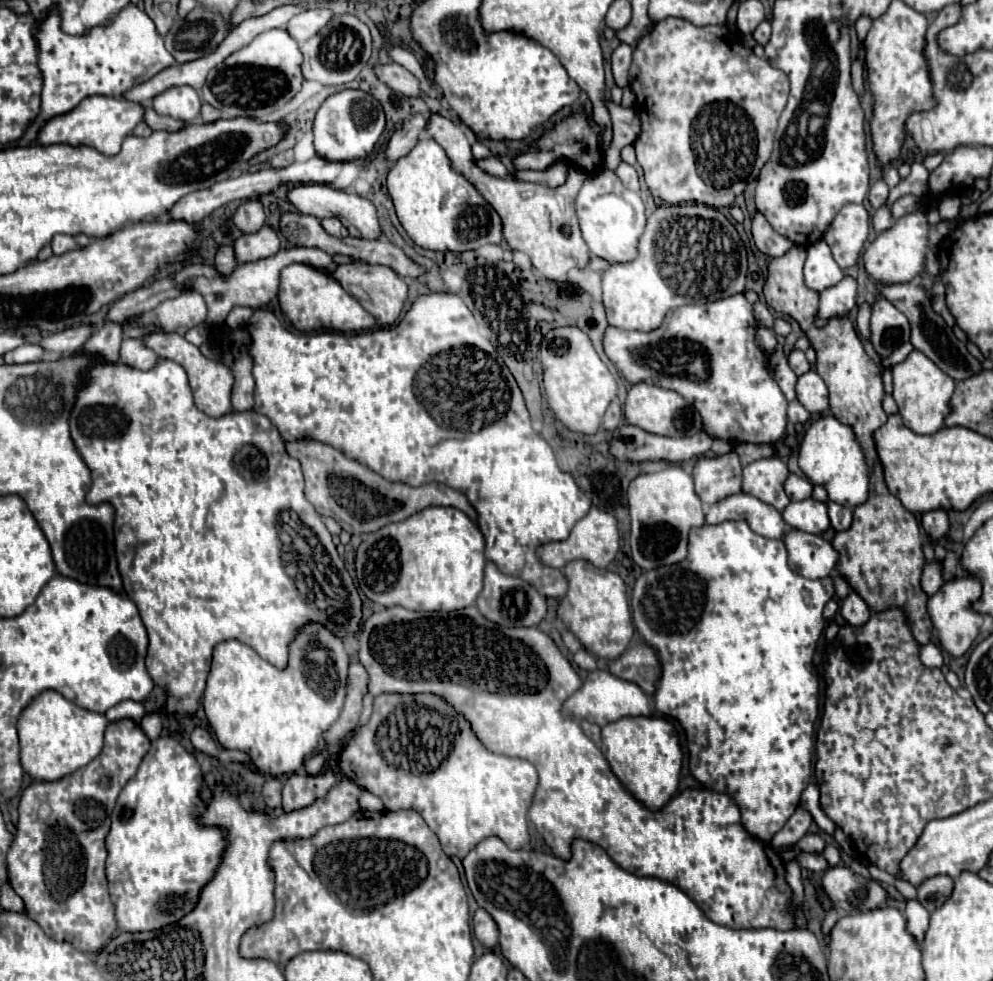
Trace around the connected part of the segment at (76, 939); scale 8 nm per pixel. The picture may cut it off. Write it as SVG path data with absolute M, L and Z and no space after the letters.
M119 719L107 725L103 751L85 767L57 781L33 781L19 799L19 823L15 841L7 855L9 883L25 901L27 915L55 941L67 941L79 951L97 953L115 935L115 911L109 901L105 879L105 835L109 831L109 815L123 785L135 775L141 759L149 751L149 739L133 719Z

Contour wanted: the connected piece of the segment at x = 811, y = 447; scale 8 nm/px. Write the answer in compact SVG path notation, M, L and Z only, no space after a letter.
M833 415L817 419L805 433L799 447L799 467L811 483L825 487L829 501L835 501L843 507L857 507L867 501L869 495L869 475L863 451L851 431Z

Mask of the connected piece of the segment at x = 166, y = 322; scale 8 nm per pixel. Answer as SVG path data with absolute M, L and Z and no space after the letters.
M189 293L167 299L149 313L143 313L137 321L143 325L155 325L159 333L179 333L185 335L191 327L205 323L207 303L201 295Z

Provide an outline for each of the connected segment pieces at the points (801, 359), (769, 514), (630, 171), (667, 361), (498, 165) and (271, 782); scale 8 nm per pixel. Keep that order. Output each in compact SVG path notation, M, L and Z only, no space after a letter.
M793 349L791 353L789 353L789 367L795 371L795 375L803 375L805 371L809 371L811 369L811 365L809 365L809 361L807 361L807 357L805 357L805 353L803 351L799 351L799 349Z
M737 493L721 503L715 503L707 511L707 523L717 525L723 521L747 521L749 527L769 539L783 539L787 533L787 525L781 513L767 503L761 503L757 497L749 493Z
M619 163L619 167L615 169L617 177L621 179L621 183L631 189L631 191L639 191L639 177L637 177L637 171L633 165L627 165L627 163Z
M743 293L705 303L705 305L683 305L669 311L663 325L655 331L623 331L609 327L603 337L607 357L617 365L629 383L657 383L659 387L673 389L691 401L705 423L709 435L725 441L739 443L771 443L775 445L785 437L787 425L787 399L783 397L777 381L769 373L767 359L755 343L757 323L753 317L751 303Z
M485 157L485 159L475 159L475 163L477 163L477 167L481 167L485 173L489 173L489 175L497 175L497 177L509 177L509 171L507 171L507 167L497 159L497 157Z
M269 777L263 785L263 797L267 807L281 807L281 781L277 777Z

